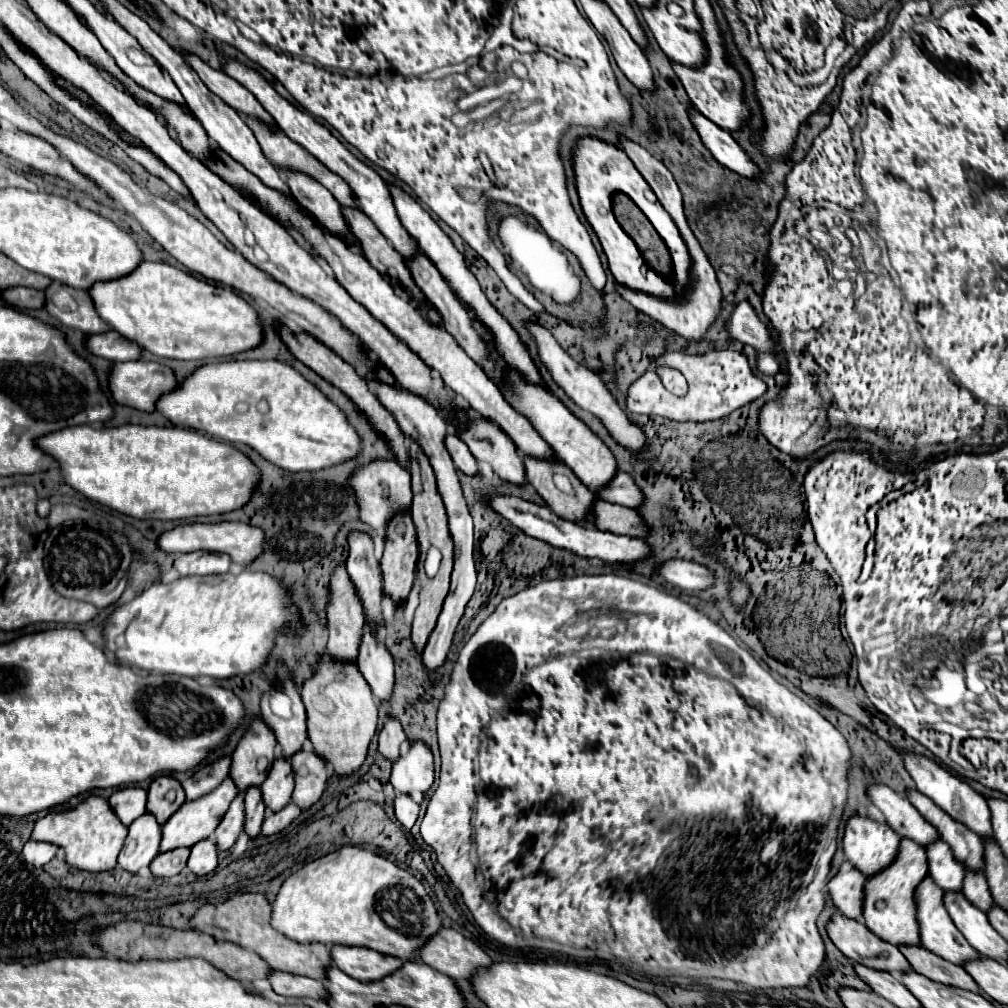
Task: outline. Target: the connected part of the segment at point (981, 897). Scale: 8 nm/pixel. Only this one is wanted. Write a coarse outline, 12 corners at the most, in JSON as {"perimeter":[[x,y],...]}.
{"perimeter":[[966,870],[962,894],[990,912],[994,904],[984,874]]}

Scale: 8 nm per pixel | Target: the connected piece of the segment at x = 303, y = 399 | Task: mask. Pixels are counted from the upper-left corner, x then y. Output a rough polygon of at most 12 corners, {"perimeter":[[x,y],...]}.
{"perimeter":[[278,360],[206,364],[158,402],[178,426],[292,472],[358,432]]}

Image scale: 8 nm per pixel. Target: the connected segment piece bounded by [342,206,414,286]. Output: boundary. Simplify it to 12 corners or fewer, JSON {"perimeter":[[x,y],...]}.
{"perimeter":[[342,206],[364,258],[392,284],[410,282],[410,270],[362,210]]}

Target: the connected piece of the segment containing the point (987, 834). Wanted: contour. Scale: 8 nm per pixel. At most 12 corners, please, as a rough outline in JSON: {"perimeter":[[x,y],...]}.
{"perimeter":[[902,754],[918,792],[982,842],[990,810],[962,778],[930,758]]}

